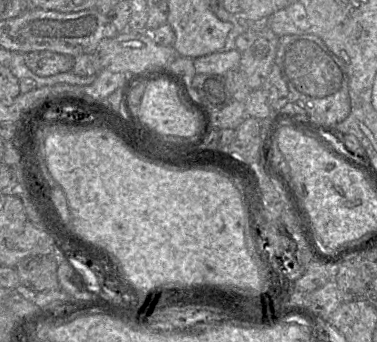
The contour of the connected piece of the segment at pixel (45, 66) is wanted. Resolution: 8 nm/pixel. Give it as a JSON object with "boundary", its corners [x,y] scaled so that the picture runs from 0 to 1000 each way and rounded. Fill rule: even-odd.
{"boundary":[[[133,149],[64,155],[69,193],[98,222],[127,225],[191,208],[196,170]]]}

